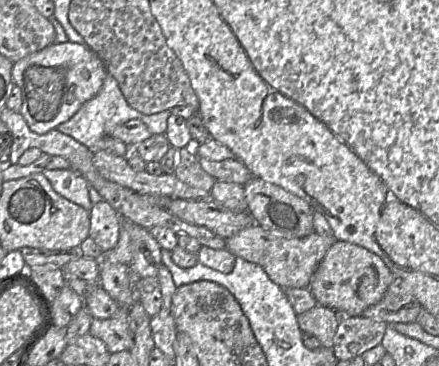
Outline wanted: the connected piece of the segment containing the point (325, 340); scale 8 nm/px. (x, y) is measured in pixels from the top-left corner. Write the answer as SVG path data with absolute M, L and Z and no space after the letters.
M317 303L315 307L297 317L298 325L303 333L315 336L322 347L333 349L340 314Z

